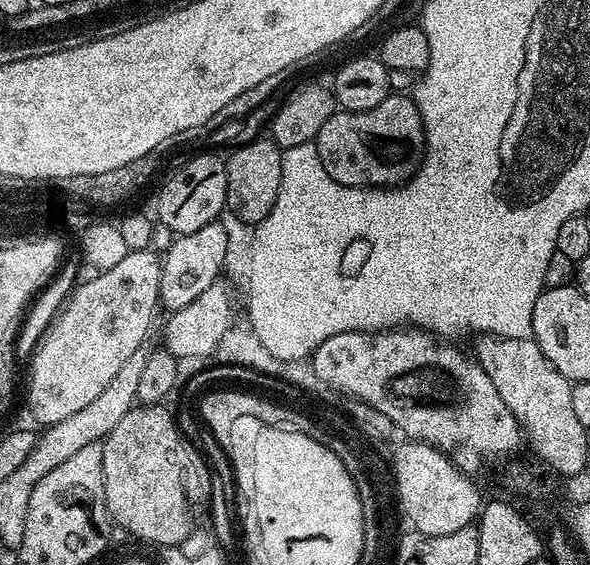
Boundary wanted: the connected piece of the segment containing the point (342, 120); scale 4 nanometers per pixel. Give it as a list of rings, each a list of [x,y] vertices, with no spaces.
[[[391,93],[376,105],[376,109],[367,111],[335,110],[328,121],[320,128],[316,140],[318,144],[318,156],[322,162],[322,168],[332,177],[332,181],[339,187],[397,187],[411,179],[418,166],[422,163],[422,157],[426,149],[426,134],[422,128],[422,118],[413,98],[406,93]]]

